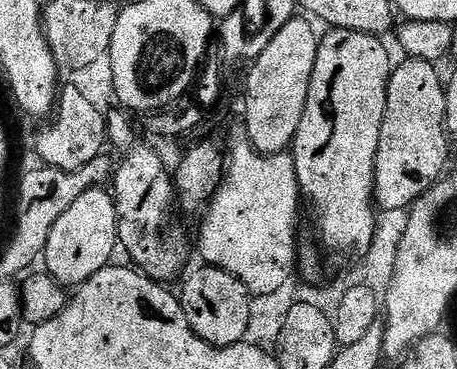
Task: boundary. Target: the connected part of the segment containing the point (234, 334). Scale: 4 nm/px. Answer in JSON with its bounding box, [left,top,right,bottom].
[178,265,253,349]

